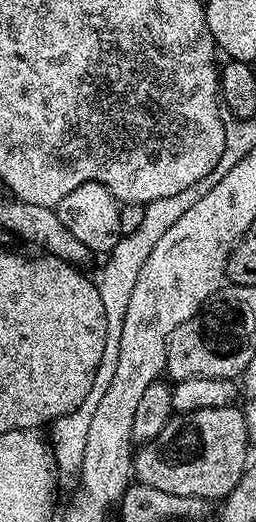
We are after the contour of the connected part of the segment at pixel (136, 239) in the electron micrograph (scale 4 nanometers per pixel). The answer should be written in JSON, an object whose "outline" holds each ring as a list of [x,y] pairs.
{"outline":[[[219,174],[205,175],[203,178],[181,190],[179,194],[168,198],[157,199],[155,202],[146,205],[142,209],[141,220],[129,234],[122,235],[112,251],[106,257],[106,264],[101,272],[101,278],[97,280],[100,290],[100,297],[103,301],[103,310],[107,316],[107,337],[104,347],[102,361],[95,374],[95,380],[92,383],[91,391],[78,410],[73,410],[71,414],[64,415],[53,421],[49,433],[49,444],[53,450],[53,457],[56,459],[58,471],[63,474],[76,475],[80,473],[83,464],[83,457],[87,446],[88,427],[91,426],[91,420],[95,416],[95,409],[99,406],[100,399],[107,394],[107,389],[111,386],[111,381],[115,378],[116,363],[119,362],[120,339],[123,336],[123,319],[126,317],[127,305],[130,302],[130,291],[134,288],[135,279],[143,268],[144,262],[147,262],[148,255],[155,250],[155,245],[167,234],[167,230],[179,222],[187,211],[191,210],[220,181],[224,179]]]}

